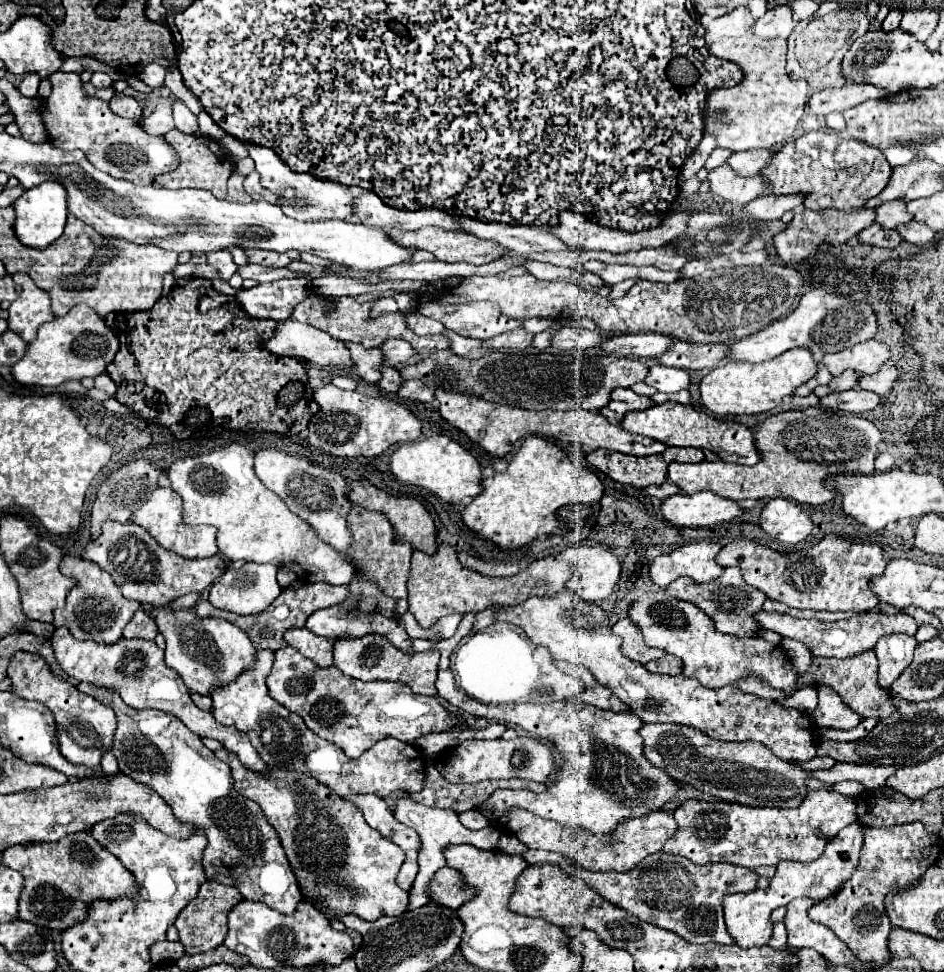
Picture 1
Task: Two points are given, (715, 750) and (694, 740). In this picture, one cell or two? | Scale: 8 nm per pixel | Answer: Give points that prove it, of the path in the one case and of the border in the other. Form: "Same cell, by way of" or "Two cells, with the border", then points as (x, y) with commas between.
Same cell, by way of (713, 743)

